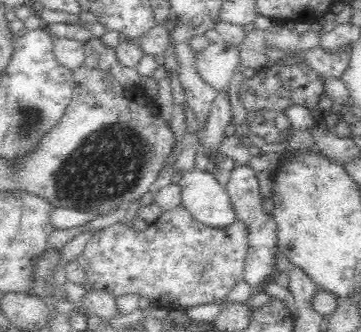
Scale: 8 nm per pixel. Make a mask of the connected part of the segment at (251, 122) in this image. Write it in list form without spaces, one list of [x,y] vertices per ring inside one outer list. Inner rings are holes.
[[[302,61],[297,64],[271,63],[257,70],[254,76],[243,80],[239,95],[239,100],[247,111],[247,118],[244,121],[247,130],[272,144],[277,143],[282,137],[275,125],[278,112],[293,105],[309,105],[313,109],[313,117],[318,117],[315,109],[325,93],[319,73],[315,72],[307,61]]]

